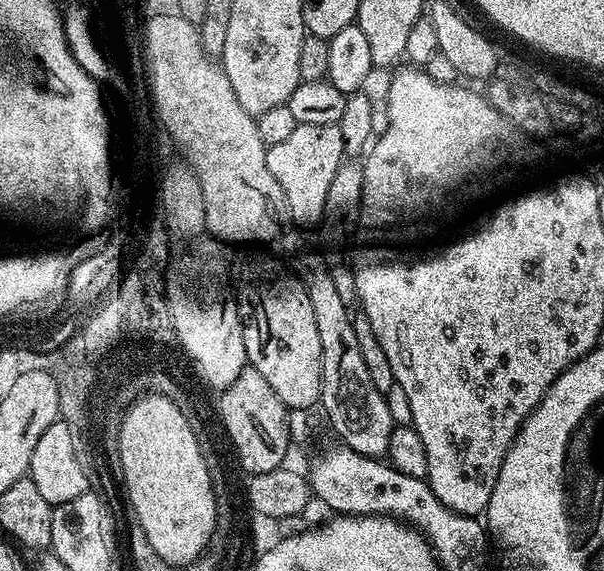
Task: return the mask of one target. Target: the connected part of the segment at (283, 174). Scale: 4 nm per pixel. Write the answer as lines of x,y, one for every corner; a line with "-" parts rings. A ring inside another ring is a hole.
324,124
298,125
296,132
291,132
283,142
268,147
268,169
272,171
272,176
276,176
280,188
284,188
284,200
288,200
288,212
295,226
317,227
321,223
328,187
332,185
332,176
336,176
336,168
340,168
344,161
345,152
340,128

